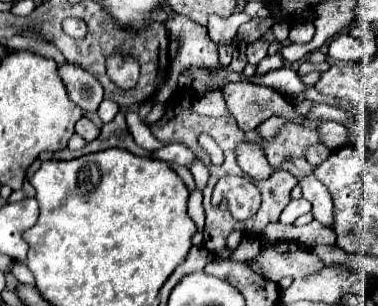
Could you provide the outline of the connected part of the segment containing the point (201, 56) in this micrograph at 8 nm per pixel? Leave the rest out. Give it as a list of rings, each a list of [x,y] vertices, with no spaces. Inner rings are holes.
[[[171,16],[167,20],[167,30],[171,38],[181,40],[181,48],[177,58],[171,62],[169,78],[163,86],[159,86],[159,94],[155,94],[155,100],[171,100],[177,90],[177,76],[183,74],[187,68],[207,68],[215,70],[219,66],[217,48],[211,46],[211,38],[207,34],[207,28],[189,20],[187,16]]]

